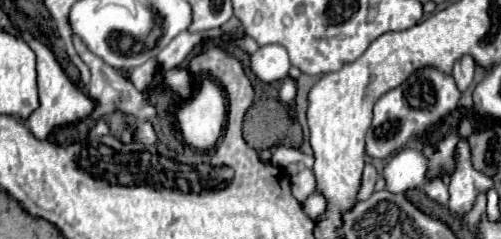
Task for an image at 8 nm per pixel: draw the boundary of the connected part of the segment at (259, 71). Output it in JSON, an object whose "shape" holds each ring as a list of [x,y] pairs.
{"shape":[[[281,44],[261,46],[257,52],[251,54],[249,66],[251,66],[251,72],[261,82],[285,80],[289,68],[291,68],[291,64],[287,60],[287,50]]]}

